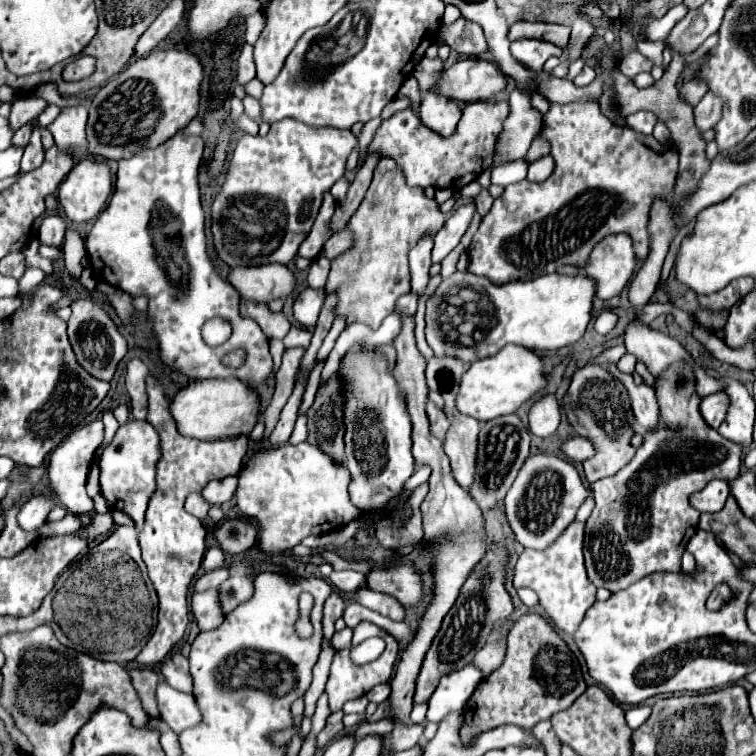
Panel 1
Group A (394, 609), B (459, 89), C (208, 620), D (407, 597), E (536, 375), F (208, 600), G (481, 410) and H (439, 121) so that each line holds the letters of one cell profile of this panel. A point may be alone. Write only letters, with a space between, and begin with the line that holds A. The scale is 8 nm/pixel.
A
B
C F
D
E G
H

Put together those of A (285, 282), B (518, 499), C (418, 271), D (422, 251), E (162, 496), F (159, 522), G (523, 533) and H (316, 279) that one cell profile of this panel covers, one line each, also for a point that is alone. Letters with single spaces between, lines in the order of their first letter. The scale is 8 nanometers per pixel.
A
B G
C D
E F
H

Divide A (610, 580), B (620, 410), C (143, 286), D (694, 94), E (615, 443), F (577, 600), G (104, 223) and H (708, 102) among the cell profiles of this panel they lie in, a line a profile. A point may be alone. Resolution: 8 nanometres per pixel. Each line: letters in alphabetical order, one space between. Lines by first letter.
A
B E
C G
D
F
H

